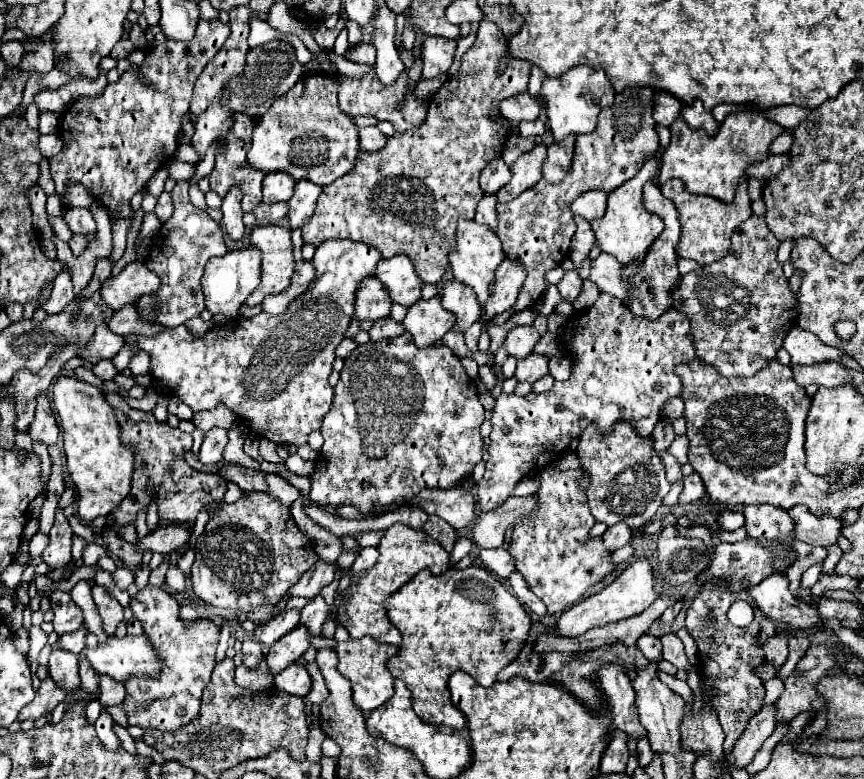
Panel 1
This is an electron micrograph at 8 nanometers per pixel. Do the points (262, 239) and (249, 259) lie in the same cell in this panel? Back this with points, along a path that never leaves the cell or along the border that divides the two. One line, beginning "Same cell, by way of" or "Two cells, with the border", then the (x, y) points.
Two cells, with the border (245, 304), (247, 297), (253, 293), (261, 282), (261, 252), (249, 246)

